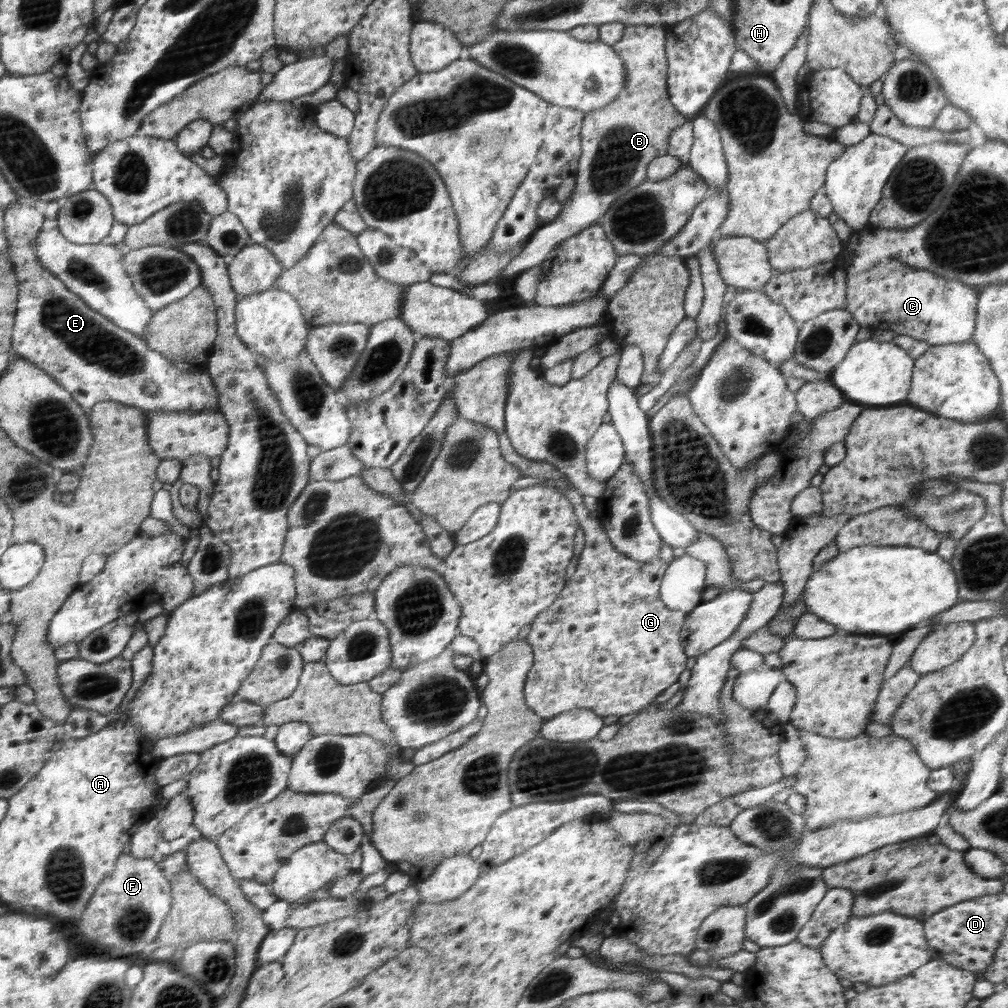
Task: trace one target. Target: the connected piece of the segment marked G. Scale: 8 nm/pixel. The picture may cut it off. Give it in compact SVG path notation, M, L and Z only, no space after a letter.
M566 478L567 486L561 490L561 494L573 504L574 508L577 508L578 518L581 520L583 531L585 532L585 545L580 554L580 560L578 569L575 570L568 580L568 584L562 588L562 592L558 594L558 598L543 610L532 620L530 623L530 632L525 640L529 646L532 646L532 654L534 656L532 666L528 671L527 678L524 686L524 699L528 708L543 719L551 719L558 716L560 713L570 712L575 709L587 709L598 716L624 716L626 714L632 714L632 712L642 711L647 705L650 705L653 701L666 690L670 688L672 684L678 682L680 674L686 670L686 660L688 656L682 650L682 640L680 640L680 628L682 628L683 622L686 620L686 612L678 609L668 609L662 599L659 597L660 580L665 576L665 571L669 569L669 565L657 558L652 562L637 562L630 559L627 554L622 553L610 542L608 532L605 530L604 524L598 521L597 518L590 517L588 508L583 504L583 495L578 491L570 481Z

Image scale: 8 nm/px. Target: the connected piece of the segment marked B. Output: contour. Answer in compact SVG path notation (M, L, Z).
M626 25L622 38L613 44L614 50L629 68L628 81L617 100L606 107L584 115L581 126L581 155L576 172L576 188L562 203L562 212L554 221L545 222L494 281L500 286L521 272L542 265L562 241L588 229L600 221L613 202L629 190L646 181L648 163L668 153L668 137L674 128L685 123L686 117L669 101L666 88L666 54L663 28Z

